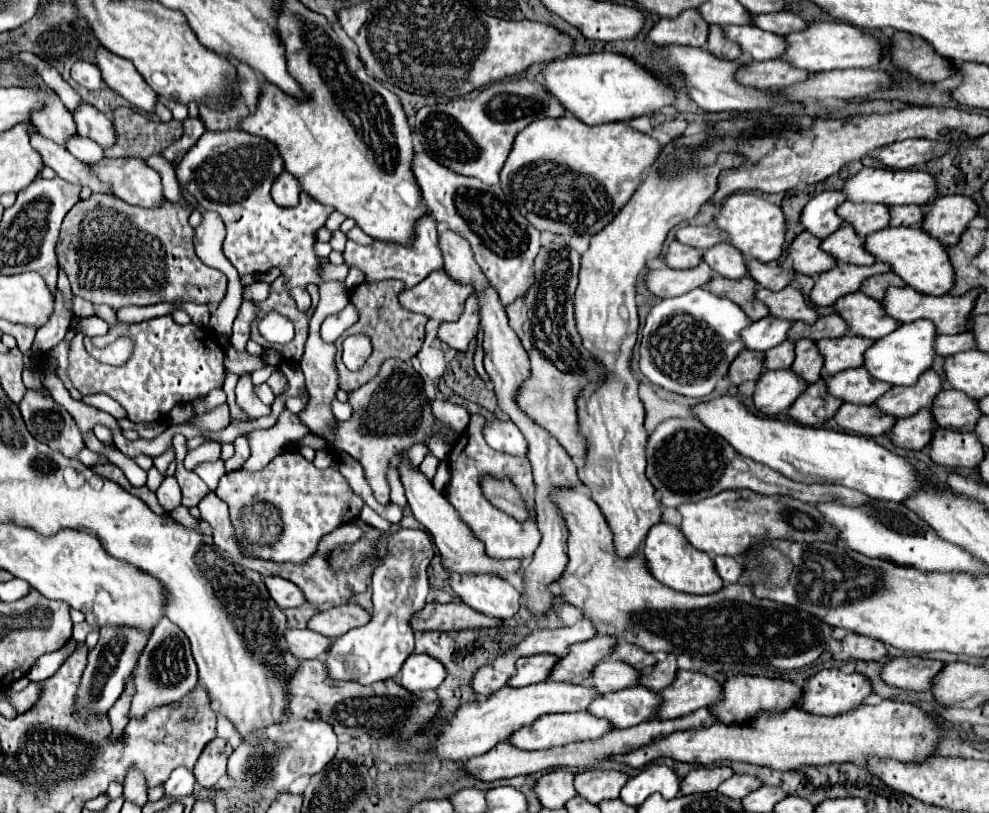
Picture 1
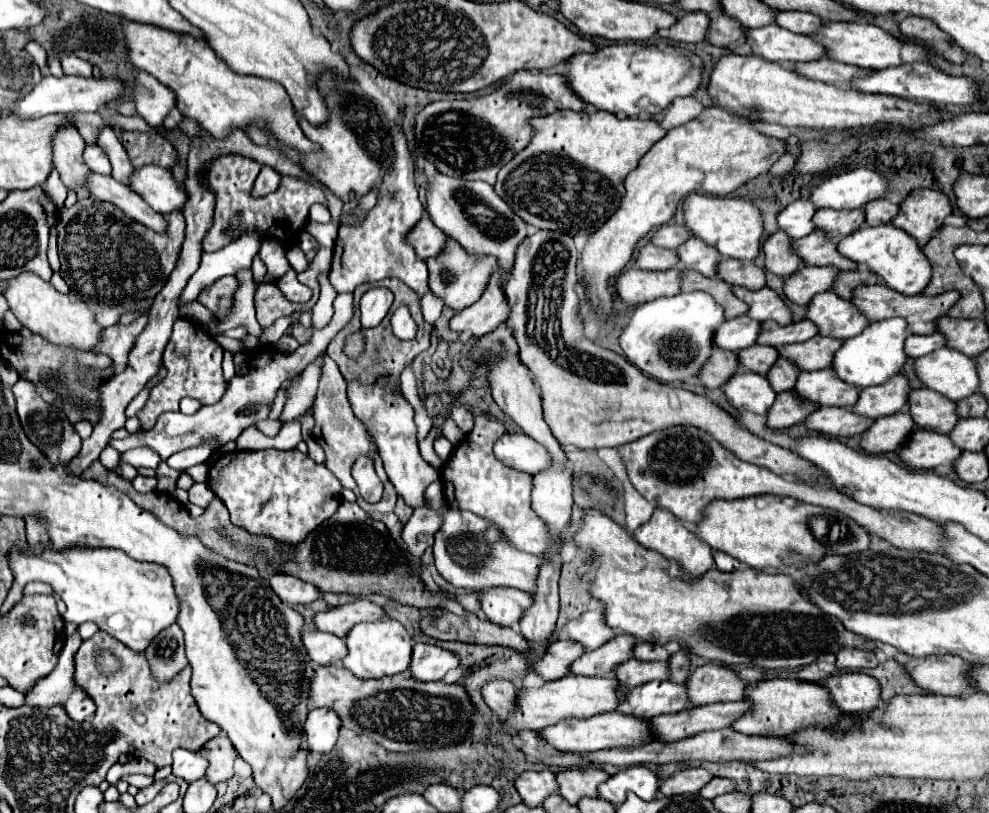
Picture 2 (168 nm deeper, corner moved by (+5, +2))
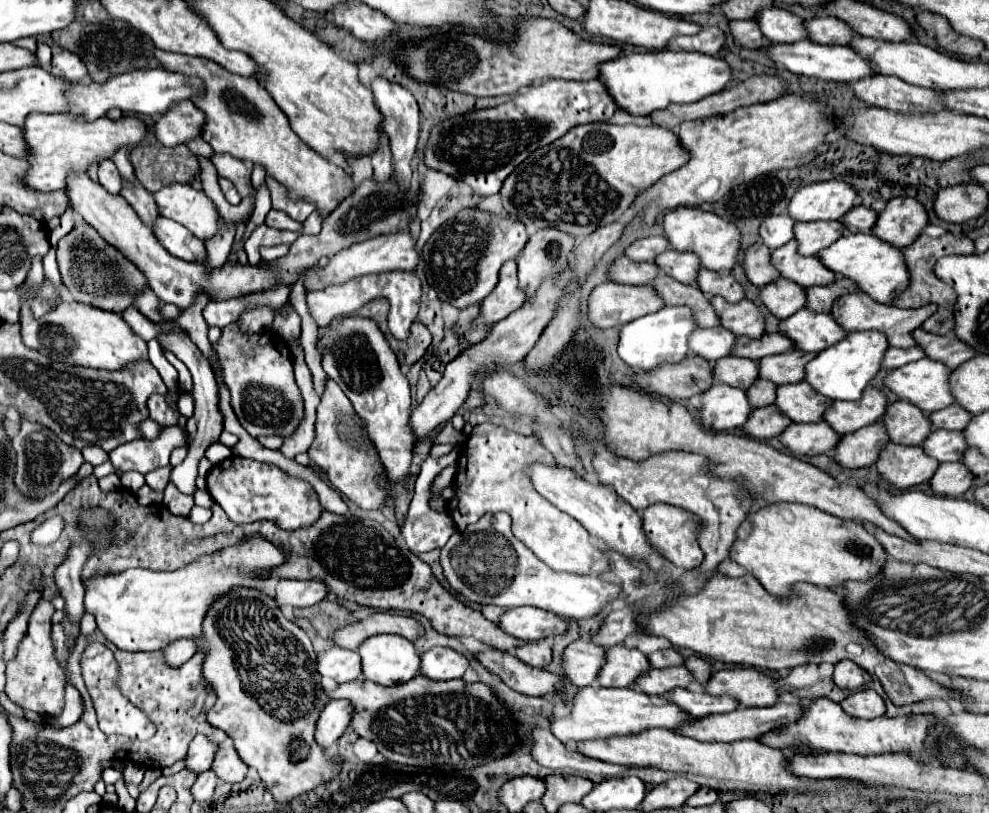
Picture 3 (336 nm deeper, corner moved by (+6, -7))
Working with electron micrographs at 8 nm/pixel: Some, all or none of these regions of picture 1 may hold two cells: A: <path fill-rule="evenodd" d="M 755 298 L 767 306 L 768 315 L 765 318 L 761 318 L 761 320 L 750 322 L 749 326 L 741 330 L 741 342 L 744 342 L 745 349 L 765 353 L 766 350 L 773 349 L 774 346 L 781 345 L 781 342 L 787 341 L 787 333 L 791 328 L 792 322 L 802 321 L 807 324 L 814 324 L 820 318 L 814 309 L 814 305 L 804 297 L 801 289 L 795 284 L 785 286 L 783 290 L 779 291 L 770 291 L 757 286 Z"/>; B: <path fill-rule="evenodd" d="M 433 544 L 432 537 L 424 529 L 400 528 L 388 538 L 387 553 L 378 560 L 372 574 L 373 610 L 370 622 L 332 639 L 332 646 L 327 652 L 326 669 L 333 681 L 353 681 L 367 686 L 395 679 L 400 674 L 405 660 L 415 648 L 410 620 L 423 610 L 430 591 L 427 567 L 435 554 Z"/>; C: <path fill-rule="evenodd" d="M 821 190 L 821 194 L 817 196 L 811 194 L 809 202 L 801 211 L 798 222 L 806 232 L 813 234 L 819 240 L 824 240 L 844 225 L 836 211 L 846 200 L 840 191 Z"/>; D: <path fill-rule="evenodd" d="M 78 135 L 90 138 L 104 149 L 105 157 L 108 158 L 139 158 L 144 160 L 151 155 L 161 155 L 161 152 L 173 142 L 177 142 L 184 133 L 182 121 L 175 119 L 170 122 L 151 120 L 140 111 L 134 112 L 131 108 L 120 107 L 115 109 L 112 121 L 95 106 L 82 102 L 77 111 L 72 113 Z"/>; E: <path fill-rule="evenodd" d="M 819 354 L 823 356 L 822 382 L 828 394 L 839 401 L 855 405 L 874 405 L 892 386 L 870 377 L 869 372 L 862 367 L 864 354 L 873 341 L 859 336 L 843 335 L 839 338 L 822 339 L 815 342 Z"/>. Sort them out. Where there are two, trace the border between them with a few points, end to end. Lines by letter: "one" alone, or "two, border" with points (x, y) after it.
A: two, border (768, 315), (780, 318), (792, 321)
B: one
C: one
D: two, border (113, 121), (116, 141), (104, 149)
E: two, border (861, 367), (849, 367), (831, 375), (822, 375)

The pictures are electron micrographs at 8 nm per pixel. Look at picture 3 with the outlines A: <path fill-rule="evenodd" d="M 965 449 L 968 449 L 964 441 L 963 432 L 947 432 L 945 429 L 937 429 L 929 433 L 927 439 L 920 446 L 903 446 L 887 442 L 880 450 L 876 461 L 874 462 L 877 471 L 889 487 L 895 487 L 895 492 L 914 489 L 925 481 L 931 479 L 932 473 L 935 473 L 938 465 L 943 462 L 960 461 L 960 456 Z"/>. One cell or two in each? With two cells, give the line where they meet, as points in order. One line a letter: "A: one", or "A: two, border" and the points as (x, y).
A: two, border (920, 445), (926, 454), (940, 463)

